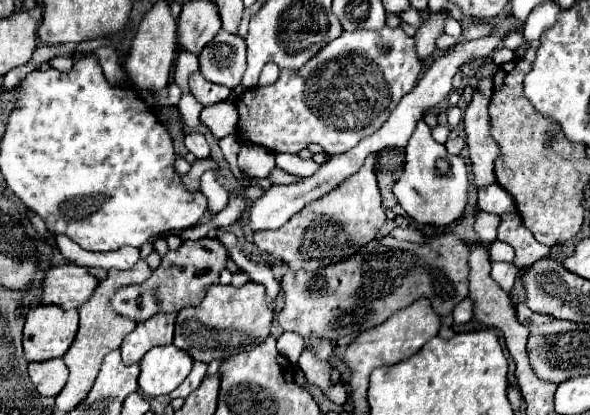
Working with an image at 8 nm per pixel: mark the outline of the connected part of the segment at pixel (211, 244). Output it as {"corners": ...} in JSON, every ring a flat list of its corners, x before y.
{"corners":[[215,238,187,240,177,250,169,250,161,260,161,266,151,274,151,278,141,286,129,286,113,294,111,306,125,314,127,318,137,318,137,322,145,322,159,312,179,312,187,306,197,306,205,298,205,290,211,284,219,282,221,272,227,266,227,248]]}

